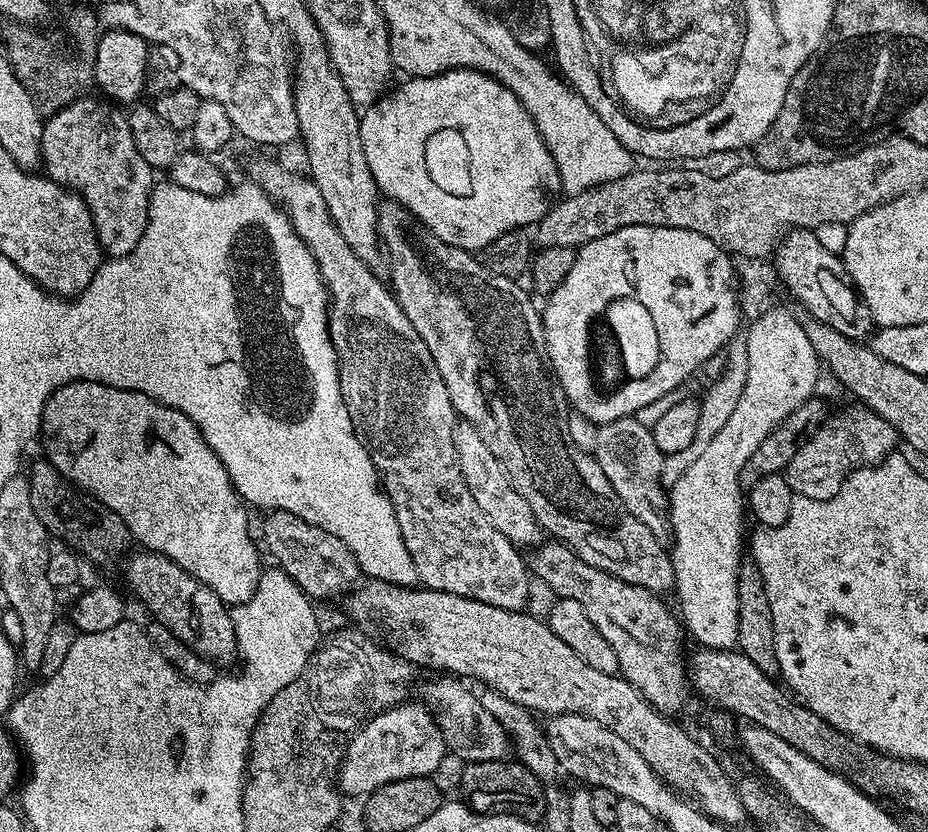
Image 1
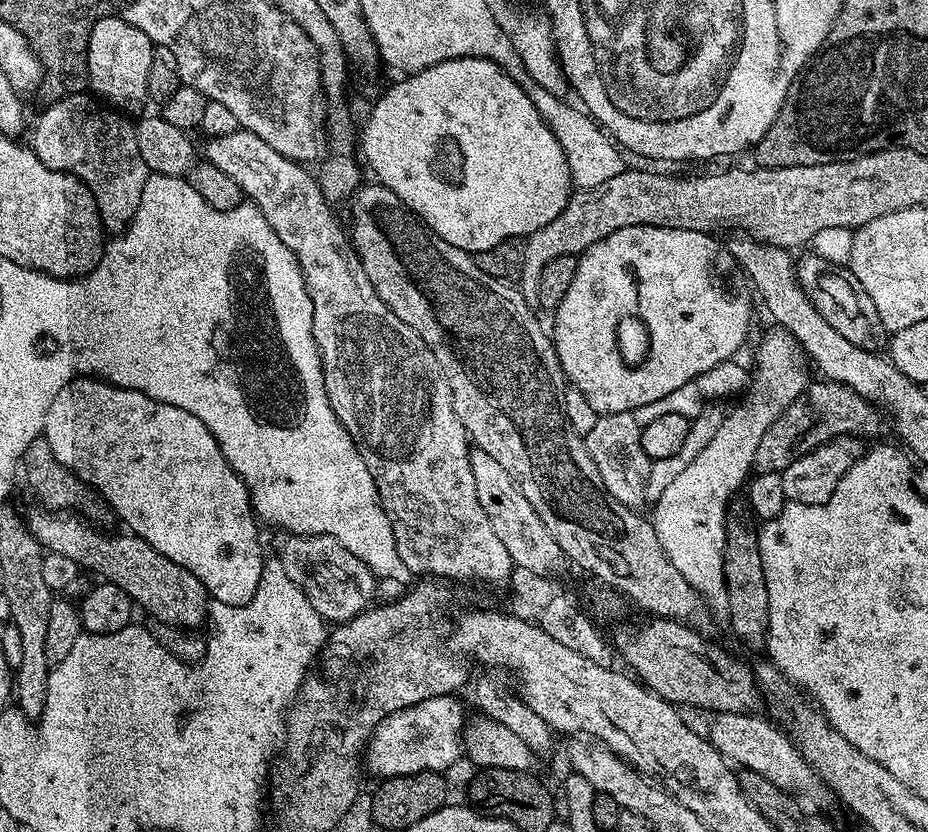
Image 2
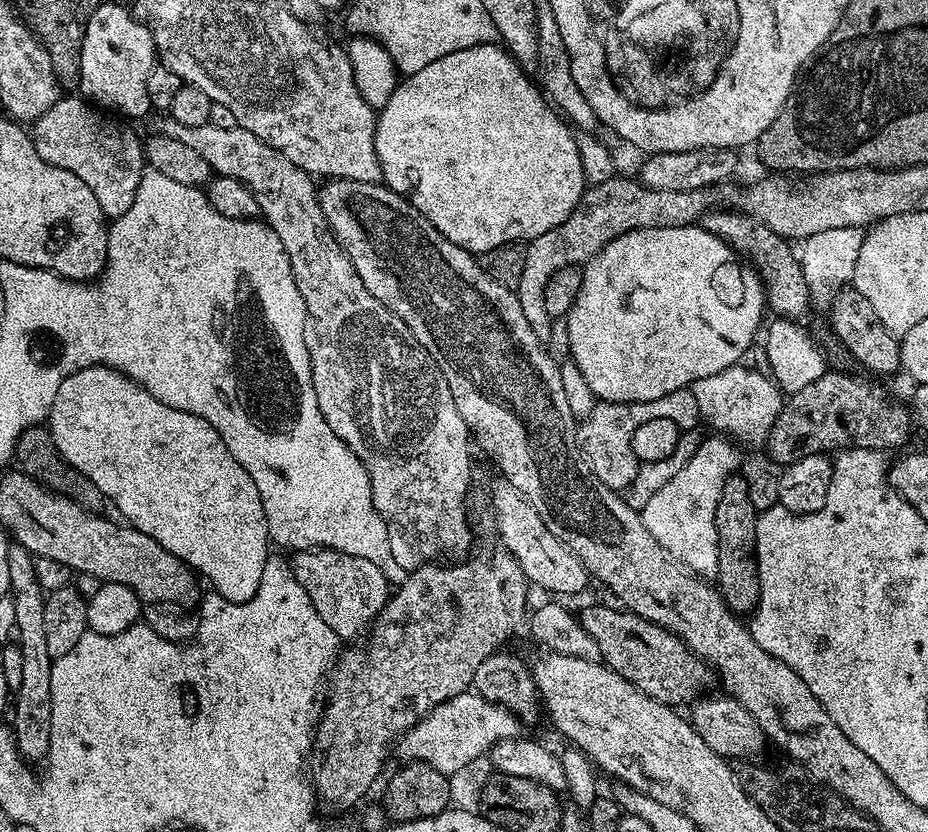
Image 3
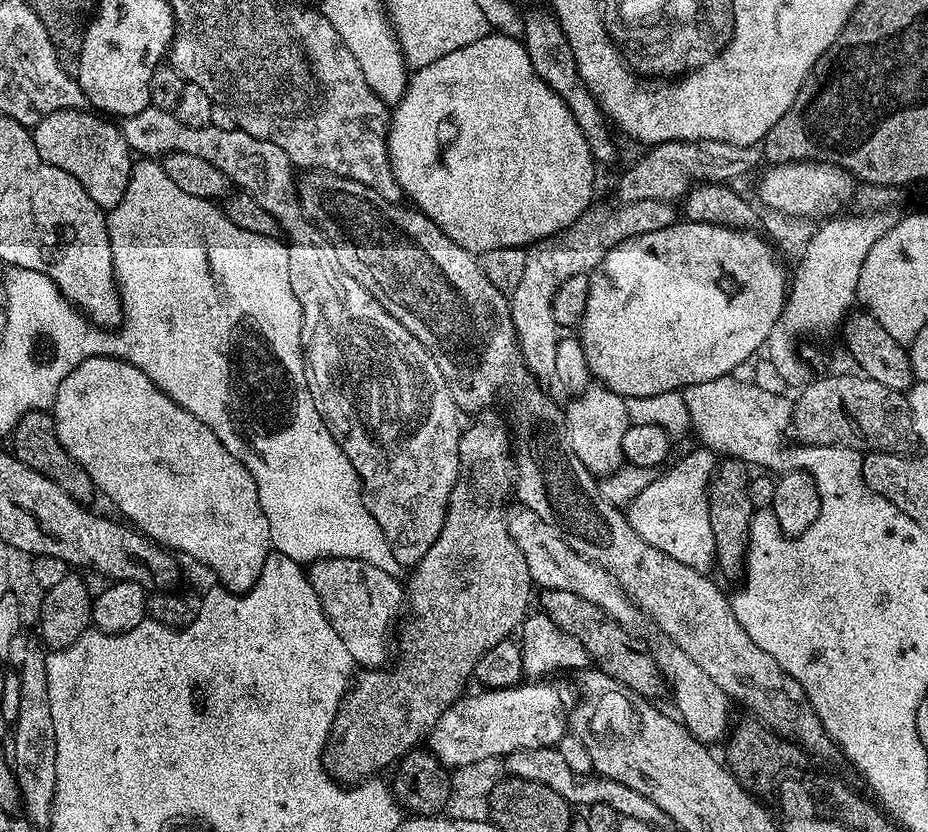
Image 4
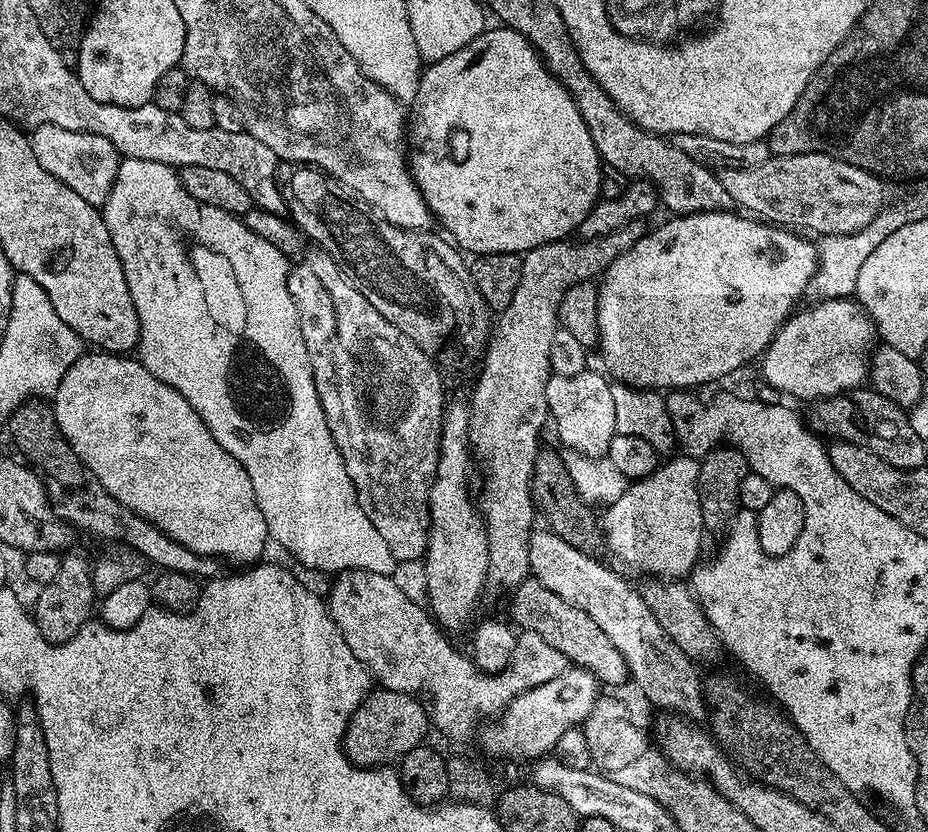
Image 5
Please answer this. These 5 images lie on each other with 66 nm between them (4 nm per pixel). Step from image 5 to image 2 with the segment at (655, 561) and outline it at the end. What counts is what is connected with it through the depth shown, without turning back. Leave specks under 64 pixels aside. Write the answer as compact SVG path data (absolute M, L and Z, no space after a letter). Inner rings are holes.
M776 326L771 330L773 332L765 334L764 341L761 342L760 349L756 352L756 374L754 370L756 389L752 388L743 397L745 400L741 408L736 408L733 412L729 411L725 415L722 426L718 426L718 431L714 433L714 438L710 438L710 442L694 458L694 462L690 462L690 466L686 466L686 470L682 470L682 474L678 474L678 479L662 493L662 498L658 498L651 505L650 519L658 534L658 542L662 542L662 550L666 550L666 558L670 558L670 562L674 562L678 574L682 574L686 578L686 582L694 585L701 601L707 607L709 604L714 611L720 612L720 614L728 611L726 578L724 577L728 505L739 493L736 491L740 487L740 491L745 487L746 481L753 471L754 454L758 451L758 442L762 442L762 434L766 434L766 430L770 430L770 426L774 426L774 418L778 418L778 414L782 414L782 410L786 410L786 406L790 406L790 402L794 402L794 398L801 396L810 383L808 372L804 369L805 361L802 359L799 344L783 328Z

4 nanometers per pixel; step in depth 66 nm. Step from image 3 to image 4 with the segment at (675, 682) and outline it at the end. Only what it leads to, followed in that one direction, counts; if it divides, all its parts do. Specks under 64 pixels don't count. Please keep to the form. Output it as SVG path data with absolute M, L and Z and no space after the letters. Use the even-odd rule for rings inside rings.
M550 588L539 593L539 607L566 634L578 640L588 651L589 661L599 671L614 678L629 693L640 698L652 698L662 685L660 669L647 651L632 645L632 636L627 627L617 624L611 616L607 616L594 602L586 602L586 598L578 598L578 594L570 594L566 590Z

